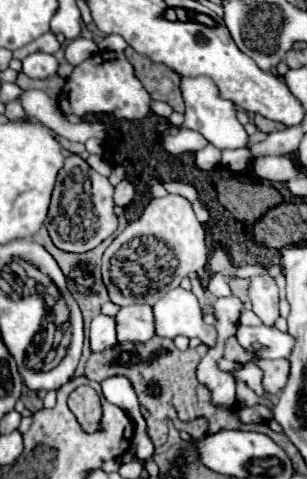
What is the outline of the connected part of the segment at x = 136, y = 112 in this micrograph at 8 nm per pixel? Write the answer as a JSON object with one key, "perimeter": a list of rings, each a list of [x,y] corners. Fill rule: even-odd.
{"perimeter":[[[99,51],[81,65],[75,67],[71,77],[67,79],[63,93],[59,97],[59,107],[65,115],[113,115],[115,119],[127,119],[127,121],[139,121],[149,113],[151,97],[145,91],[143,83],[135,77],[133,65],[125,59],[123,53],[113,51]]]}

